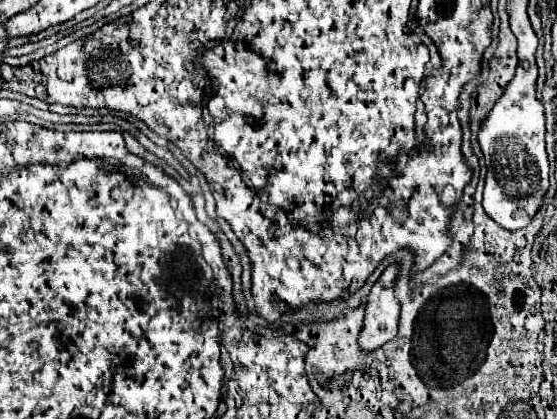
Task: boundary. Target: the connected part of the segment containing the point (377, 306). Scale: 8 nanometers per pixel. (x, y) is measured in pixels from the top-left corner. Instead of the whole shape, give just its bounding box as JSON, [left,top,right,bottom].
[357,266,399,354]

